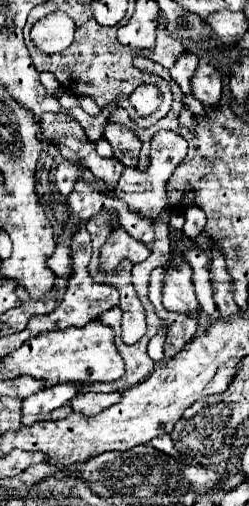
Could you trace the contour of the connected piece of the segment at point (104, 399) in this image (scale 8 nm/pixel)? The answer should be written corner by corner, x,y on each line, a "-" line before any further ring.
89,392
89,394
83,394
83,396
75,396
73,402
71,402
71,408
73,412
81,412
81,414
99,414
103,412
107,406
119,402
121,398
121,392
111,392
111,394
95,394
95,392

